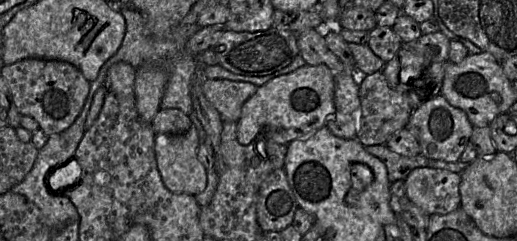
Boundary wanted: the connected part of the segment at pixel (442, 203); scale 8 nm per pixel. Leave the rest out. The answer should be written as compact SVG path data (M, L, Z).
M420 167L405 178L406 196L426 214L448 214L460 207L461 174Z

